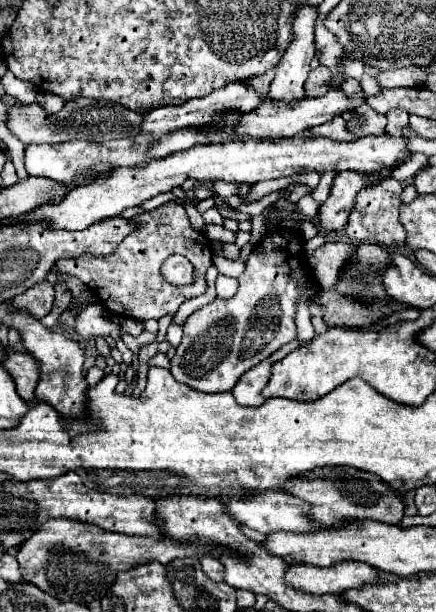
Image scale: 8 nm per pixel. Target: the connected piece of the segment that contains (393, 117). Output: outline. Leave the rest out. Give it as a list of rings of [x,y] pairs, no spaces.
[[[395,108],[391,109],[386,115],[387,126],[386,133],[393,137],[401,137],[402,129],[409,123],[409,114],[405,109]]]

